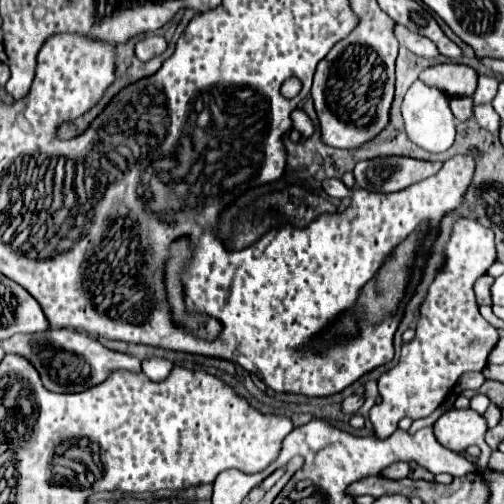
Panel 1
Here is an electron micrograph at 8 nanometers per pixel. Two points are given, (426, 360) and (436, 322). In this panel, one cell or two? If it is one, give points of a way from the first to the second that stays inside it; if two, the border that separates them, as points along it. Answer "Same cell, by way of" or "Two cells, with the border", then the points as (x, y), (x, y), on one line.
Same cell, by way of (427, 358), (440, 338)

